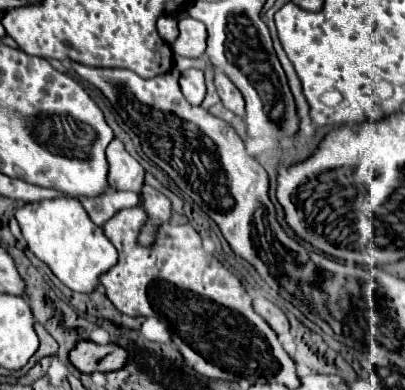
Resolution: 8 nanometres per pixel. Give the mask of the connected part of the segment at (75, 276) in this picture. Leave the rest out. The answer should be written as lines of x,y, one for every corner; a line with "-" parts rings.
74,198
26,204
20,212
16,212
16,220
20,224
28,250
40,262
44,262
54,272
54,276
62,284
66,284
72,292
80,294
94,292
100,284
100,276
106,274
118,262
116,248
104,236
102,228
98,228
86,216
86,210

